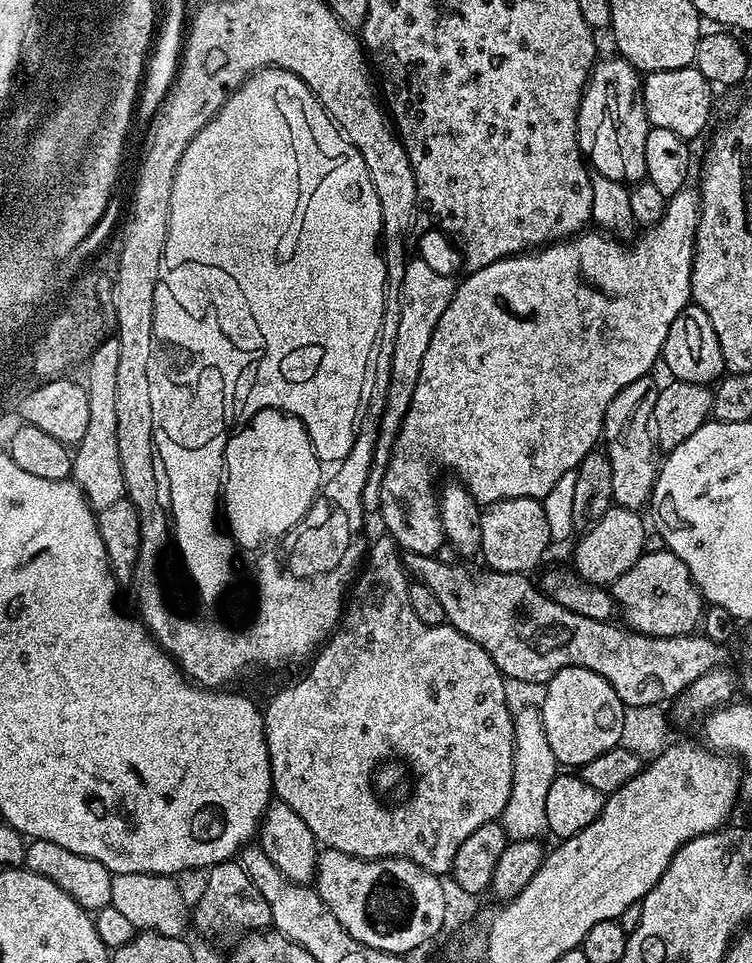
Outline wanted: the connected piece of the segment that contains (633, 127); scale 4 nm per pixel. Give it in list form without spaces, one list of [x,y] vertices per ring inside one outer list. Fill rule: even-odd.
[[[601,59],[592,65],[588,85],[584,87],[584,97],[580,100],[576,126],[580,130],[588,128],[586,160],[594,169],[595,175],[631,186],[639,184],[648,175],[646,134],[650,125],[644,105],[641,73],[637,72],[629,60],[615,59]]]

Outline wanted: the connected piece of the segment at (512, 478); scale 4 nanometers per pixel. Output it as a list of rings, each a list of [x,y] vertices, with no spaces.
[[[686,186],[682,190],[678,190],[673,196],[667,197],[668,208],[660,216],[655,224],[651,225],[640,237],[637,235],[629,248],[624,248],[619,239],[613,238],[608,234],[601,234],[596,230],[585,230],[567,240],[557,240],[555,244],[541,246],[535,250],[529,250],[523,254],[514,256],[504,256],[501,260],[494,261],[490,266],[478,268],[467,273],[468,277],[462,279],[456,285],[456,297],[450,302],[450,306],[446,306],[446,314],[442,314],[442,318],[438,322],[438,326],[434,330],[434,338],[430,338],[430,346],[426,346],[426,355],[422,358],[422,370],[418,374],[418,382],[414,386],[414,398],[408,407],[408,413],[404,416],[404,421],[400,423],[400,430],[396,433],[396,441],[390,450],[392,456],[388,460],[388,465],[384,468],[384,477],[378,480],[380,490],[380,498],[378,501],[378,509],[380,508],[380,516],[384,519],[387,535],[391,536],[405,553],[417,552],[418,554],[426,554],[427,556],[439,553],[440,547],[445,547],[446,541],[444,531],[442,530],[442,518],[440,517],[440,501],[438,499],[438,488],[436,484],[436,467],[441,464],[444,468],[449,468],[452,472],[464,476],[462,483],[464,487],[470,490],[470,494],[481,505],[487,506],[496,500],[510,499],[514,496],[525,496],[528,499],[536,499],[543,501],[546,494],[550,494],[550,490],[554,490],[554,486],[558,482],[558,478],[569,475],[582,462],[582,458],[586,458],[586,454],[590,454],[601,443],[602,433],[604,430],[604,415],[606,414],[606,406],[610,406],[610,402],[618,394],[618,390],[622,390],[626,386],[630,386],[630,382],[634,382],[638,378],[649,375],[653,370],[652,367],[658,364],[661,359],[664,343],[666,342],[666,334],[670,334],[670,322],[674,322],[674,318],[678,318],[678,314],[685,308],[692,299],[692,251],[696,248],[696,228],[700,225],[700,193],[695,187]]]

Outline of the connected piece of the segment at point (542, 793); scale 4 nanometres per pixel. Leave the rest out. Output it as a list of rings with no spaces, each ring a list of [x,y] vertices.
[[[517,707],[512,725],[516,735],[514,770],[510,782],[510,798],[502,817],[504,832],[509,840],[540,840],[548,832],[546,794],[550,794],[550,782],[554,782],[558,774],[558,765],[554,750],[550,750],[550,742],[546,742],[546,726],[542,726],[539,707]]]

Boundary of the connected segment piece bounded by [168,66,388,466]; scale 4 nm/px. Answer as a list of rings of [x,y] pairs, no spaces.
[[[265,66],[259,72],[253,72],[244,85],[228,97],[220,113],[193,138],[190,146],[186,146],[176,167],[174,183],[176,192],[172,192],[172,236],[168,240],[169,269],[195,260],[205,261],[228,269],[243,284],[244,292],[248,292],[248,300],[252,300],[256,320],[260,320],[260,328],[264,328],[264,336],[268,336],[269,352],[256,383],[256,388],[264,388],[264,404],[284,404],[284,412],[291,413],[304,424],[321,464],[338,463],[349,451],[352,415],[360,391],[364,361],[377,324],[380,323],[380,308],[384,305],[388,282],[388,268],[378,247],[382,240],[382,210],[374,182],[370,182],[366,162],[362,162],[362,154],[358,154],[354,145],[342,135],[324,107],[317,102],[315,94],[293,72]]]

